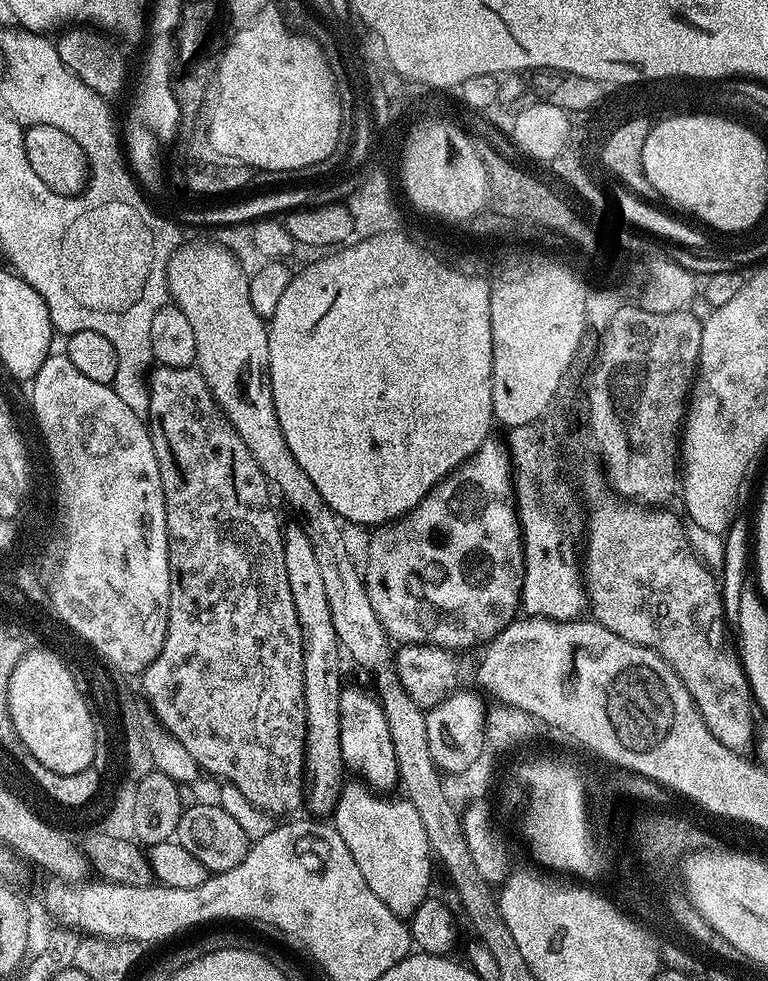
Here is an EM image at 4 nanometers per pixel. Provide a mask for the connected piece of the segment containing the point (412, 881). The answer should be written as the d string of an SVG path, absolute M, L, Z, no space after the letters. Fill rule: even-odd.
M344 790L341 794L338 808L334 815L334 827L344 839L354 862L358 862L358 870L362 870L362 878L366 878L366 886L386 902L394 915L408 918L425 903L424 895L432 884L432 864L434 853L429 848L426 830L412 803L390 804L374 800L356 800L354 793Z

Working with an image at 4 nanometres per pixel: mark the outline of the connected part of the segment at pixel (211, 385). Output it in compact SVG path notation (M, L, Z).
M200 240L197 244L184 244L173 251L168 262L167 282L171 303L186 314L194 339L197 343L195 367L200 369L206 386L212 392L216 404L225 418L234 426L234 430L246 442L250 454L258 462L269 481L288 499L288 504L296 512L304 515L306 524L320 524L320 520L328 520L328 516L320 516L318 486L310 482L306 470L298 466L294 454L290 454L290 446L286 446L286 438L282 434L282 426L278 422L278 414L274 410L274 394L272 379L268 373L268 324L265 317L259 316L250 306L250 290L248 289L249 273L244 272L240 260L231 247L223 243L211 244L208 240Z

